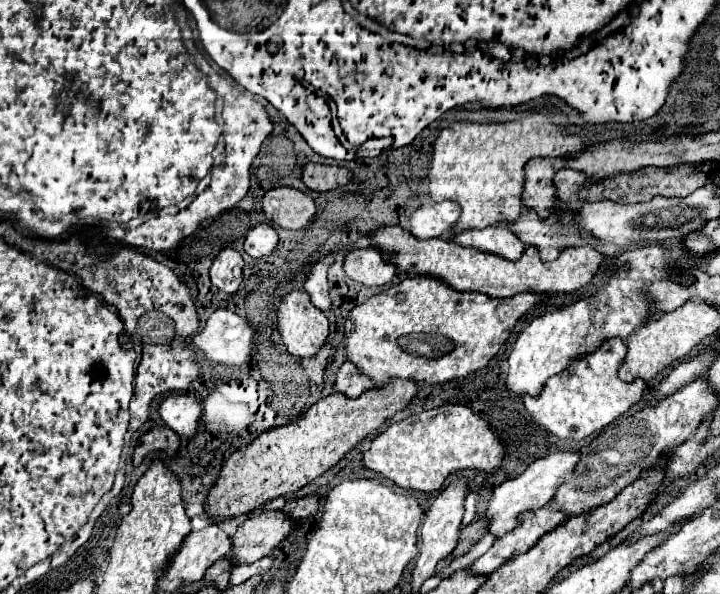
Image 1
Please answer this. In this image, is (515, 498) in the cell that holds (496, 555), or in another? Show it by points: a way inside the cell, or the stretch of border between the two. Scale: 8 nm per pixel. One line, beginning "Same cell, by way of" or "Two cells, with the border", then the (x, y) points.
Two cells, with the border (497, 538), (515, 529), (519, 525), (519, 516), (522, 513), (549, 504)

